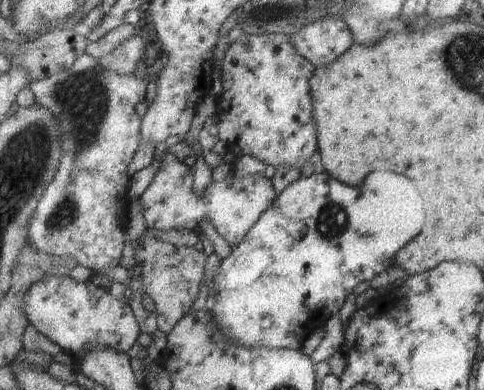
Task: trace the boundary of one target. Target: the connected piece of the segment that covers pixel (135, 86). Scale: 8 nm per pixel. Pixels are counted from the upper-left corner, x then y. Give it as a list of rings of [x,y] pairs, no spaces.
[[[85,53],[81,57],[77,58],[77,61],[73,64],[73,67],[68,70],[63,70],[54,76],[48,76],[43,80],[35,80],[30,83],[30,88],[37,97],[37,105],[42,105],[45,109],[49,109],[51,113],[60,121],[61,133],[62,133],[62,146],[64,147],[64,159],[61,160],[60,169],[57,172],[56,179],[52,184],[45,189],[44,197],[41,197],[37,209],[35,209],[35,217],[31,219],[30,229],[28,232],[29,241],[35,249],[46,252],[49,255],[57,256],[58,258],[70,258],[76,259],[83,267],[88,267],[95,274],[103,273],[103,269],[107,267],[122,265],[121,257],[123,257],[123,249],[125,249],[125,241],[128,237],[126,232],[127,223],[129,223],[129,217],[127,215],[127,207],[129,205],[129,181],[131,181],[131,175],[129,174],[129,168],[132,164],[133,158],[140,148],[142,143],[141,132],[143,125],[143,118],[137,115],[135,107],[145,101],[145,95],[147,95],[147,81],[143,78],[137,77],[136,73],[131,76],[122,76],[115,72],[109,72],[104,70],[98,63],[98,59],[91,57]]]

